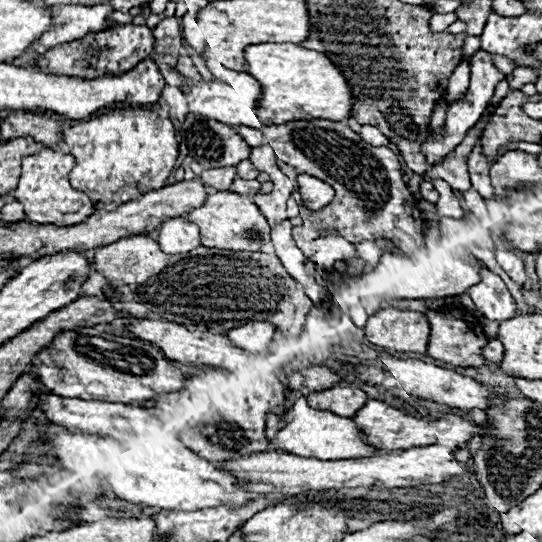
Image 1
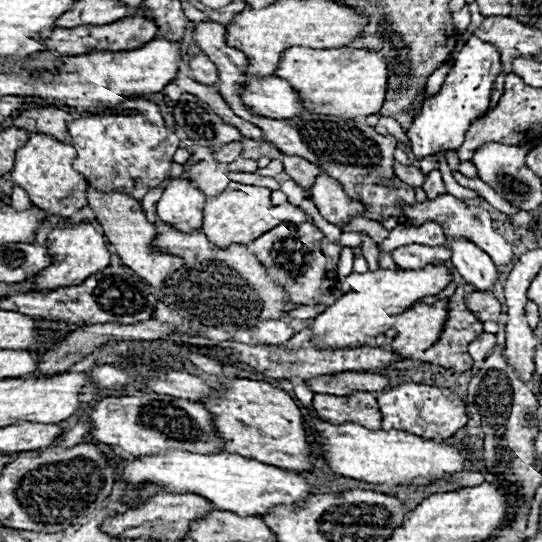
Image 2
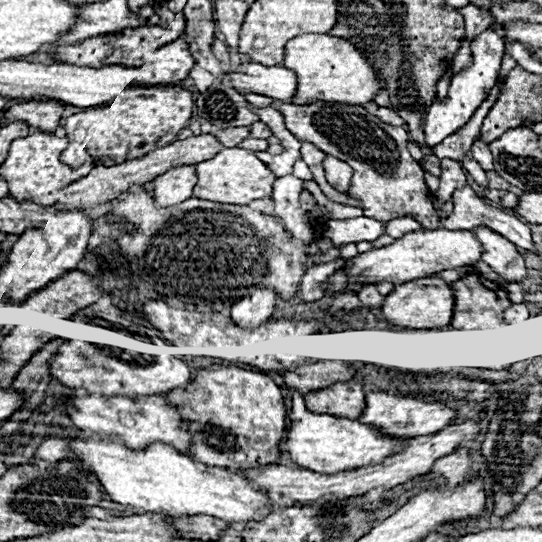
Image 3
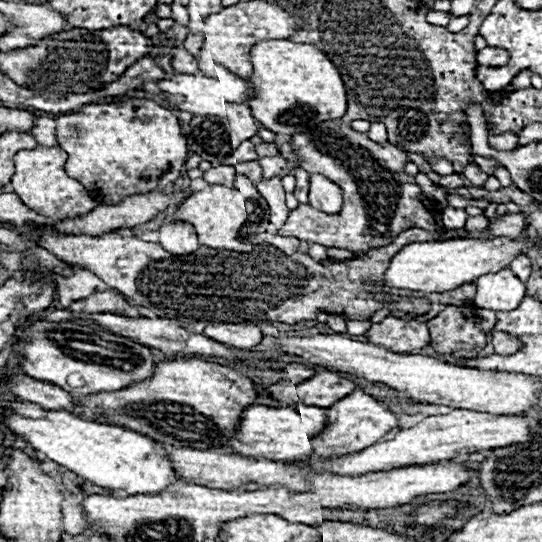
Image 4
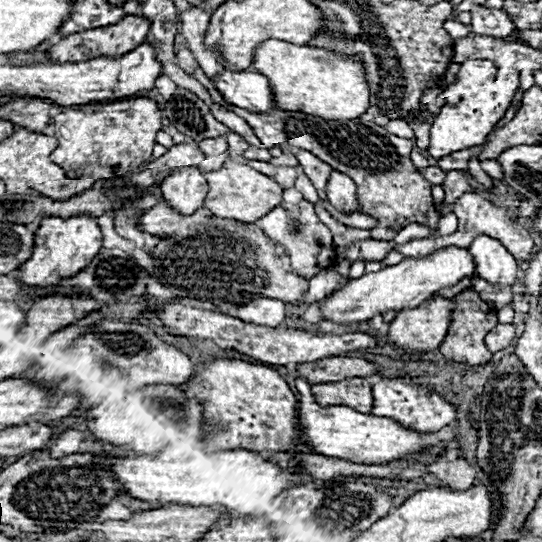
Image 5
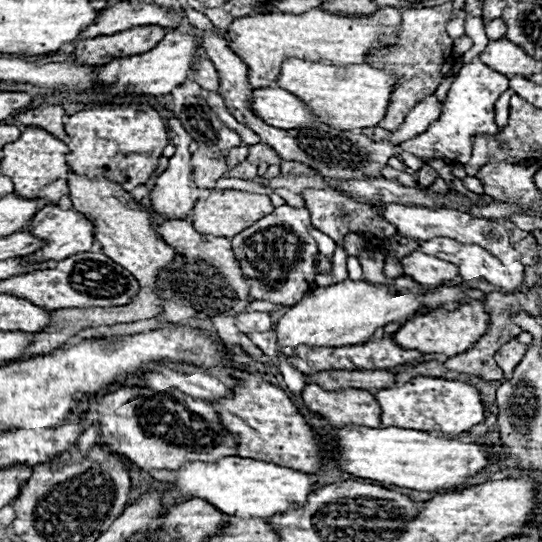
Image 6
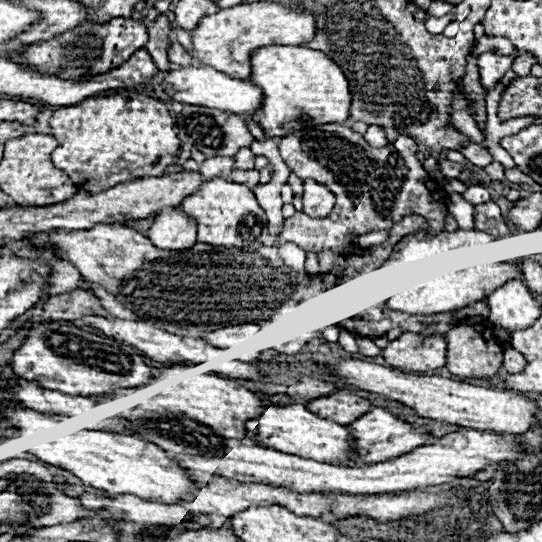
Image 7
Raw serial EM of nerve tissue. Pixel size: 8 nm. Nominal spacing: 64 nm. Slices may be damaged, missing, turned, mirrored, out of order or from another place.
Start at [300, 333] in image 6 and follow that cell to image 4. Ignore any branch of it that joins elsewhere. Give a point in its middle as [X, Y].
[440, 267]

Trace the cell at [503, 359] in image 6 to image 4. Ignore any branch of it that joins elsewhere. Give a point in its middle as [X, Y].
[504, 344]

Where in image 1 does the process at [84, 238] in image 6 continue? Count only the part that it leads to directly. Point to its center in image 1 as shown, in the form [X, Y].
[53, 281]

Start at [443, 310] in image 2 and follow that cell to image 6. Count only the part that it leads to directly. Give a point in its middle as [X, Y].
[436, 332]

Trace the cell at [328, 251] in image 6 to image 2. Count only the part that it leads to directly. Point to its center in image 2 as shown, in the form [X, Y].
[332, 233]

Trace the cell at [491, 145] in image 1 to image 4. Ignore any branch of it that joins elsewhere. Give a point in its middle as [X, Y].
[399, 71]

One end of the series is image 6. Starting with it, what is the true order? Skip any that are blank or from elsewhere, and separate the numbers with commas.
6, 2, 5, 3, 1, 7, 4

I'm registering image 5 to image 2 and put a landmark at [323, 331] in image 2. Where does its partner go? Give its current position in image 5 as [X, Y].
[321, 316]

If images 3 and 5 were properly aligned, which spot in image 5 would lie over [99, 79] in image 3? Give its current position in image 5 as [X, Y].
[78, 76]

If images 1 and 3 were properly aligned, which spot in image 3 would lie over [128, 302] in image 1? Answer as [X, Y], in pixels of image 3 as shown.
[123, 274]

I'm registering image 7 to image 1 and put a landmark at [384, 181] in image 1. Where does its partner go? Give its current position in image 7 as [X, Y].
[399, 163]

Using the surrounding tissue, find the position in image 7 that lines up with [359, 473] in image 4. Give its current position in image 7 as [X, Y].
[372, 489]

